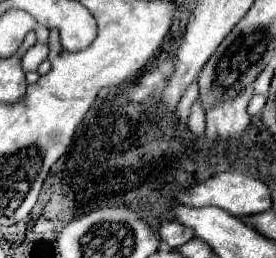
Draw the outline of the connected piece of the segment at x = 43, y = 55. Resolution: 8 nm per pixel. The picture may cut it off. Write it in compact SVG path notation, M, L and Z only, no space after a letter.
M37 42L33 48L29 48L27 54L23 56L23 70L25 70L25 73L37 70L37 66L43 60L47 60L47 52L49 52L49 48L43 42Z

